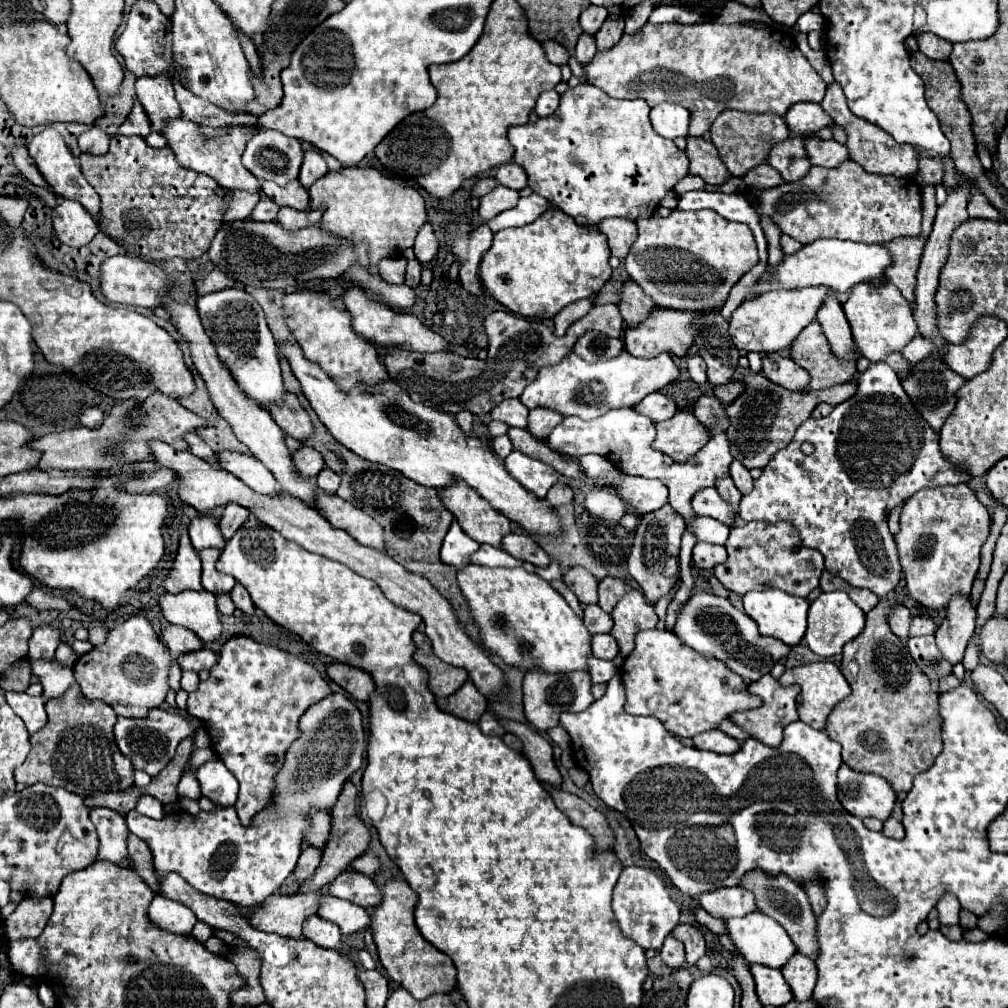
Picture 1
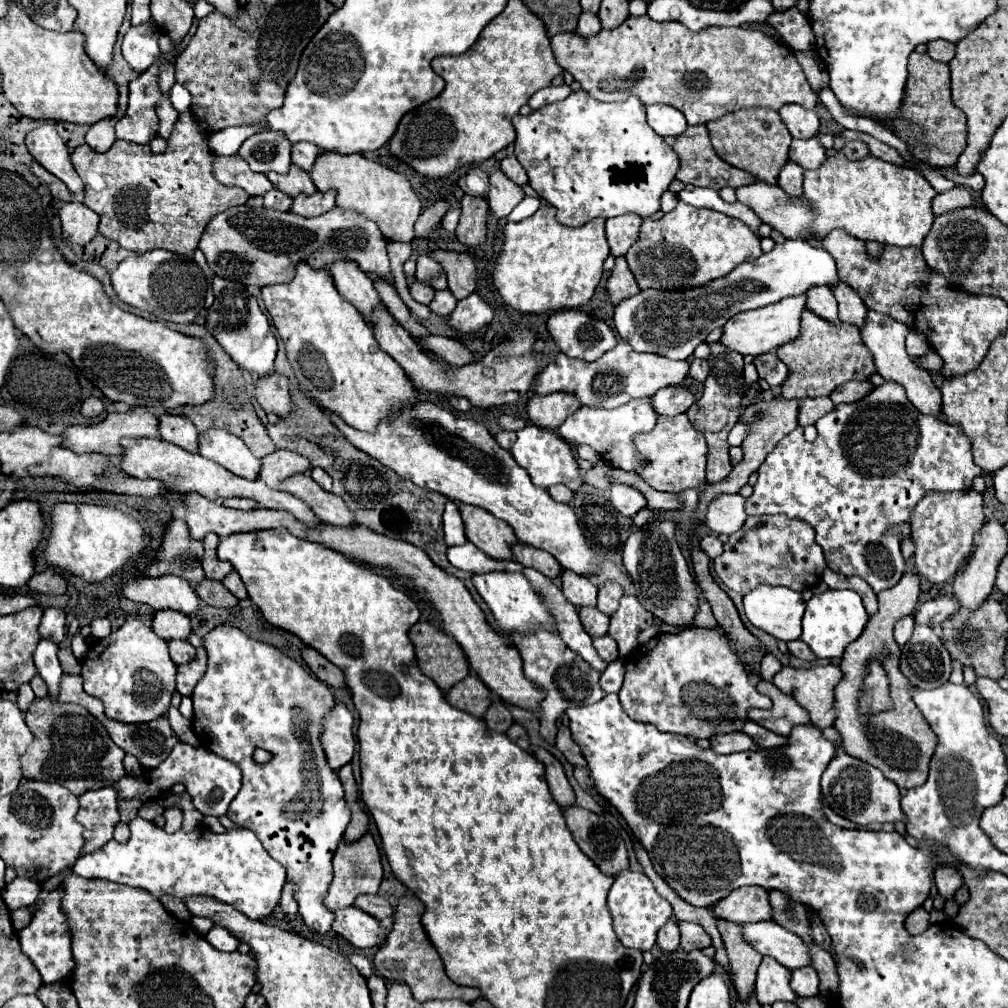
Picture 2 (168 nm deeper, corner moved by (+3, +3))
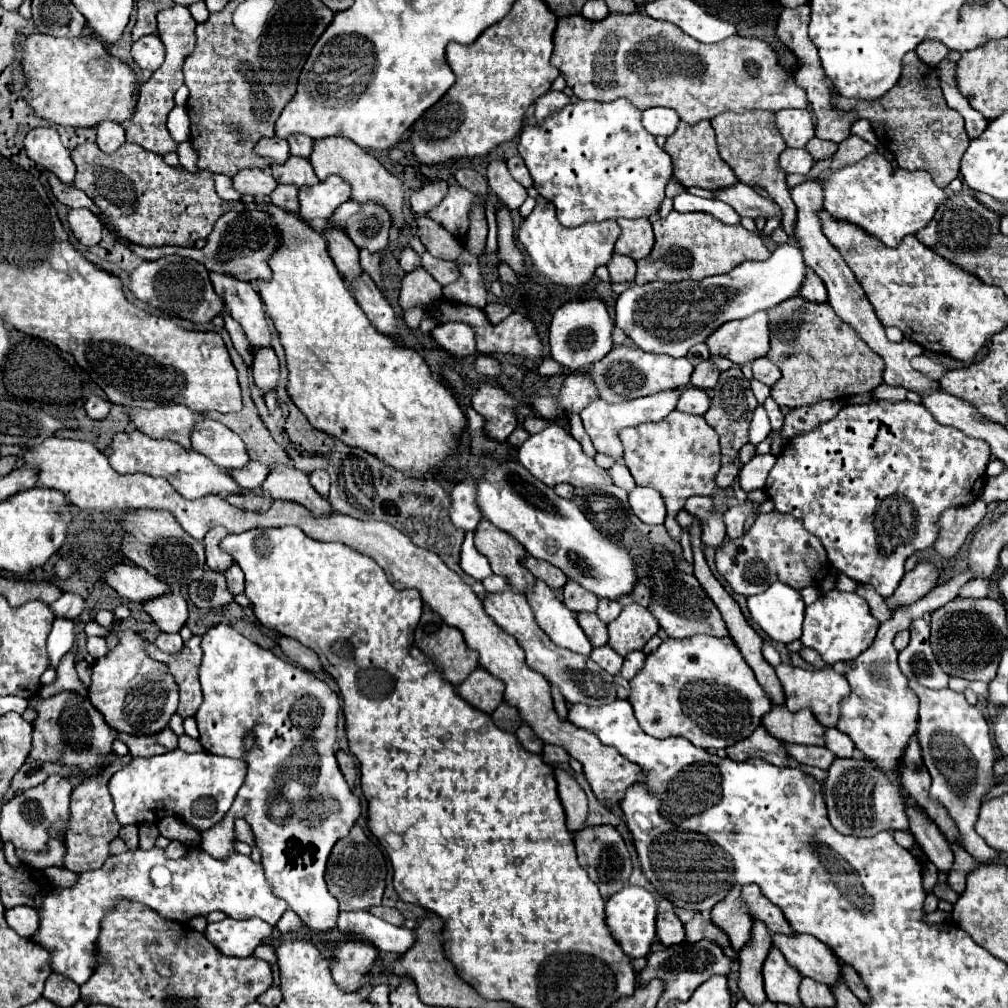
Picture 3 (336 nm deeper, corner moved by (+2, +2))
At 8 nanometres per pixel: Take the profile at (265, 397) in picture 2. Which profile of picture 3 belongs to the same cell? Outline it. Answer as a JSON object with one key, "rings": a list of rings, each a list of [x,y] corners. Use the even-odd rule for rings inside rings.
{"rings":[[[271,346],[259,348],[255,352],[253,378],[255,378],[255,384],[259,386],[259,390],[263,394],[267,394],[269,390],[275,390],[277,380],[279,380],[279,360],[277,360]]]}

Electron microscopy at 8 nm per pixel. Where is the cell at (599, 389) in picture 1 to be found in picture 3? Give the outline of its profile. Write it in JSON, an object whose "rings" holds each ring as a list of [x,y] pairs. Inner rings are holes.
{"rings":[[[617,346],[613,348],[601,362],[595,362],[589,366],[591,378],[597,384],[597,390],[603,400],[607,402],[625,402],[641,396],[651,396],[663,390],[683,388],[691,380],[693,366],[687,358],[673,358],[665,354],[649,354],[639,348],[629,346]]]}

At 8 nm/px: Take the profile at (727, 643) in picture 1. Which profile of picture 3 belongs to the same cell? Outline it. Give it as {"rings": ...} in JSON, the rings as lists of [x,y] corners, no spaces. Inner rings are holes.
{"rings":[[[801,648],[801,652],[799,652],[807,662],[811,662],[815,668],[827,668],[829,664],[825,662],[825,660],[821,660],[821,656],[815,652],[815,650],[811,650],[811,648]]]}

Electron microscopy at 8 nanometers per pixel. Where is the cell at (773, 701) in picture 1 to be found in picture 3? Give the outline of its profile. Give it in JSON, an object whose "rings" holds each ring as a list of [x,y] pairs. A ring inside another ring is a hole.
{"rings":[[[773,706],[773,710],[763,718],[763,726],[781,742],[825,746],[825,726],[815,720],[811,710],[799,710],[793,714],[785,706]]]}

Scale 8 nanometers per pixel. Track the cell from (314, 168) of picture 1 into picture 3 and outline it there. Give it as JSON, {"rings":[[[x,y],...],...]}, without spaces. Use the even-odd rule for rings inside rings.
{"rings":[[[293,134],[287,138],[289,146],[291,146],[291,154],[293,156],[301,156],[301,158],[309,158],[311,150],[313,150],[313,140],[309,136],[303,134]]]}

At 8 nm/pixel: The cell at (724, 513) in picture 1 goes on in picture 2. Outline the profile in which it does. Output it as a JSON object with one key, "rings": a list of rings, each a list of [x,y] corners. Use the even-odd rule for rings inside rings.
{"rings":[[[722,493],[716,495],[706,505],[706,517],[704,523],[714,531],[722,535],[732,535],[740,525],[746,521],[744,513],[744,497],[740,493]]]}

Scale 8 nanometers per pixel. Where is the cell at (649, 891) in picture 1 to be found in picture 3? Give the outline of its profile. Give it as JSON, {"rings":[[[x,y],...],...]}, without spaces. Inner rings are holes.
{"rings":[[[625,886],[605,902],[605,924],[629,958],[643,958],[649,954],[651,942],[655,938],[655,916],[657,902],[653,894],[639,886]]]}

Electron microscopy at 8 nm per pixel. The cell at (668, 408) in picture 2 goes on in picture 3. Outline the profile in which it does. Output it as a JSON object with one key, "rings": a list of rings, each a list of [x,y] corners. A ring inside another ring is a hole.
{"rings":[[[693,386],[685,388],[677,402],[677,410],[689,412],[689,414],[705,414],[709,406],[711,406],[711,398],[707,396],[707,392],[693,388]]]}

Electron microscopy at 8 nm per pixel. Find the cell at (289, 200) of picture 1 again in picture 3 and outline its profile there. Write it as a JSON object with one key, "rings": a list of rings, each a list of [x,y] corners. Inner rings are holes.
{"rings":[[[289,156],[287,162],[283,164],[273,164],[271,172],[277,182],[281,184],[295,184],[295,186],[311,186],[317,184],[319,178],[313,172],[313,166],[307,158],[297,158]]]}

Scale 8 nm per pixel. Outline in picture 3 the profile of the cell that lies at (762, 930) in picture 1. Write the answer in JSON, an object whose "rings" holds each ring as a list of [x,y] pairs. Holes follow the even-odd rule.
{"rings":[[[773,934],[773,946],[777,946],[791,962],[791,966],[807,978],[813,978],[827,986],[833,986],[833,982],[841,978],[839,958],[813,936]]]}

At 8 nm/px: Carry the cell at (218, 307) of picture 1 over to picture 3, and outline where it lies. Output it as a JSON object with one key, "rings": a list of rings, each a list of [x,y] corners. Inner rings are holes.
{"rings":[[[211,274],[215,292],[225,300],[231,316],[243,326],[253,348],[263,348],[271,344],[271,334],[267,330],[267,320],[263,312],[263,302],[253,290],[251,282],[237,280],[227,274]]]}

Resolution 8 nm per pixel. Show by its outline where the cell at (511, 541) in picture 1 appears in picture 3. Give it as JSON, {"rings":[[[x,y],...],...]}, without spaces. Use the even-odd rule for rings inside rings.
{"rings":[[[527,556],[525,562],[523,562],[523,566],[525,566],[527,570],[531,570],[531,574],[533,574],[537,580],[547,582],[553,590],[563,588],[563,586],[567,584],[567,576],[565,576],[557,566],[549,564],[549,562],[543,562],[543,560],[537,560],[537,558],[533,558],[533,556]]]}

